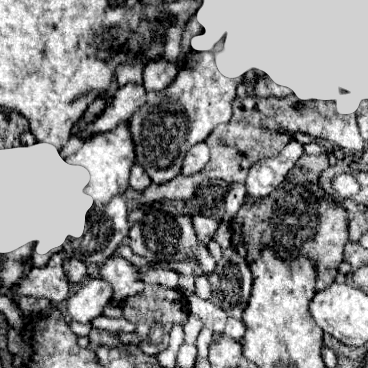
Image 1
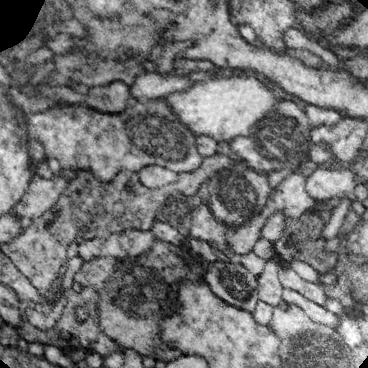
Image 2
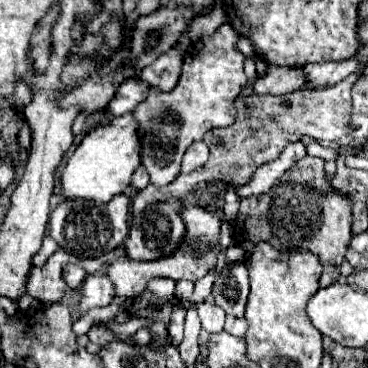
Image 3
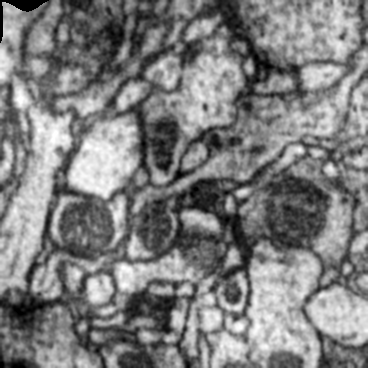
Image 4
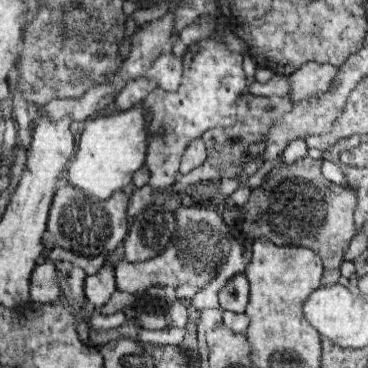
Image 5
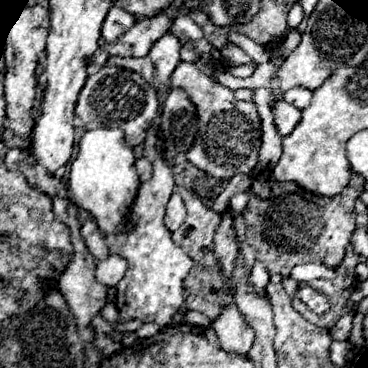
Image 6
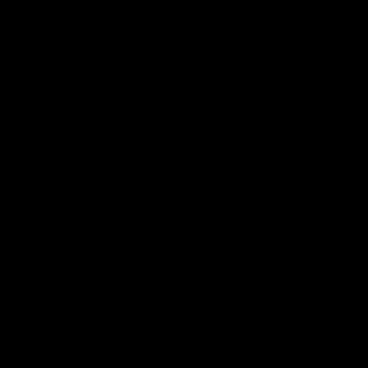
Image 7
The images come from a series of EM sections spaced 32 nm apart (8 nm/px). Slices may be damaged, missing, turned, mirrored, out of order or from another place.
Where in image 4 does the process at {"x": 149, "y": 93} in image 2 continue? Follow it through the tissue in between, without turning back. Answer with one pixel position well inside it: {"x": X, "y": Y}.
{"x": 136, "y": 91}

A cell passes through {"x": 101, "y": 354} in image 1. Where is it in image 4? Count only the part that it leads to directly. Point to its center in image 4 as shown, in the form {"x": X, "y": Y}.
{"x": 125, "y": 361}

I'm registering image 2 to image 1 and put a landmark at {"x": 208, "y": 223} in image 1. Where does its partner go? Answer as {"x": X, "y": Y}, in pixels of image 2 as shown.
{"x": 199, "y": 227}

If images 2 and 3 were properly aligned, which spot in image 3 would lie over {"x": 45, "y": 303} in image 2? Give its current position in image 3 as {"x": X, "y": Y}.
{"x": 363, "y": 150}

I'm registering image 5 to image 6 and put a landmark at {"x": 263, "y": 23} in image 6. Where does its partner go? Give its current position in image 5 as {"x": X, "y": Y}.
{"x": 167, "y": 363}

